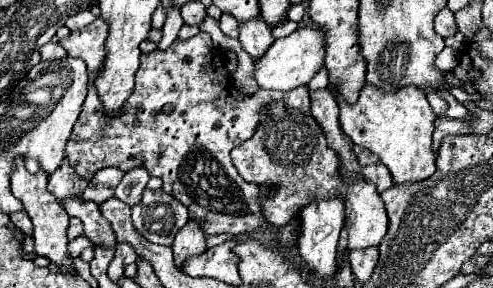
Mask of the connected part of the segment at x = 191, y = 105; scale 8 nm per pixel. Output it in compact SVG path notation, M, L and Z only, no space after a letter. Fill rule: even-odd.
M97 16L89 28L81 28L71 32L65 40L59 40L68 56L81 58L89 68L89 94L65 150L73 170L81 178L91 180L95 172L105 166L115 166L123 172L129 172L135 166L145 166L151 176L163 180L165 192L189 208L189 218L205 220L205 234L227 232L239 236L261 226L271 228L279 236L281 246L295 244L297 232L293 232L293 224L273 228L265 222L261 204L271 192L263 186L247 184L235 170L229 152L237 146L237 140L253 136L261 122L263 104L283 100L287 108L309 112L307 86L299 86L289 92L259 90L255 96L245 98L235 92L222 54L212 50L214 56L211 60L211 49L215 49L211 47L211 36L207 32L199 32L189 40L177 38L167 50L141 54L135 90L123 104L121 112L109 120L101 108L97 90L93 88L93 80L99 75L106 56L107 34L109 26L101 16ZM217 67L223 67L223 78L217 76Z

